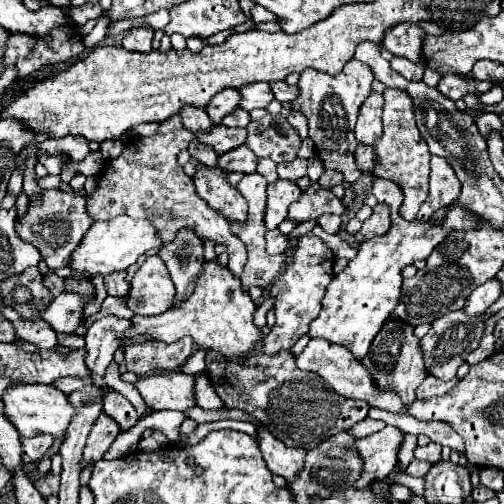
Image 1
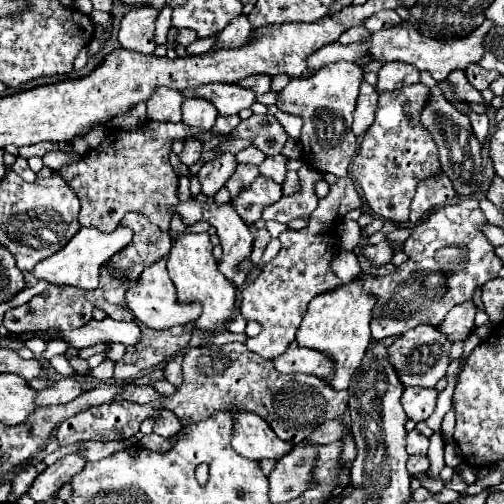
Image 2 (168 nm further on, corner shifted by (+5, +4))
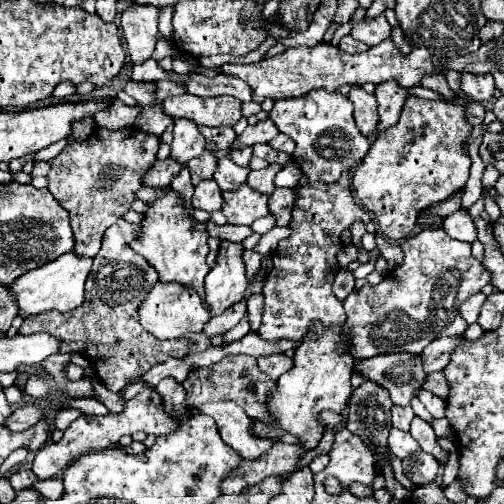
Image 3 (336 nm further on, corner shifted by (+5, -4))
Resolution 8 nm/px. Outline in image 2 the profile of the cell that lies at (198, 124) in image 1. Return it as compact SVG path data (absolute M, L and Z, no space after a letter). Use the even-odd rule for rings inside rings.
M158 88L146 102L148 118L158 122L180 122L182 120L182 92L170 88Z

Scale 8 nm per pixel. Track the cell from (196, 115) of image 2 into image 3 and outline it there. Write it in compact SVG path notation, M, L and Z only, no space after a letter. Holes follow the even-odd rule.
M176 120L174 140L170 144L170 158L178 164L188 164L192 158L198 158L204 152L204 140L196 124L190 120Z

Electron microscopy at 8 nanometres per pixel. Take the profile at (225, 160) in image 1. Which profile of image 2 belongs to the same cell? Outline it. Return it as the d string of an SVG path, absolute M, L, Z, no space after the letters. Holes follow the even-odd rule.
M224 152L218 158L206 162L202 166L202 170L198 172L200 184L202 184L202 192L206 196L214 196L224 186L224 182L234 174L236 166L238 166L236 156L230 154L230 152Z

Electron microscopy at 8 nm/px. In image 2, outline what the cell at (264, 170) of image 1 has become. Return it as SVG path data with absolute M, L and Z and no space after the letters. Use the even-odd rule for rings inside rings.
M248 146L246 150L242 150L242 152L236 154L236 160L238 160L240 164L254 164L254 166L258 166L258 164L262 164L262 162L266 160L266 154L260 152L260 150L254 148L254 146Z

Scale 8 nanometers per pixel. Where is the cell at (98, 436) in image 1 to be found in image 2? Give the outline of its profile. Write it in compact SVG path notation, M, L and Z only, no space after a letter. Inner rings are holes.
M78 452L66 454L64 458L60 458L56 464L48 466L32 484L32 488L28 490L28 494L40 502L40 500L48 500L62 484L70 482L74 474L78 474L86 464L86 458Z

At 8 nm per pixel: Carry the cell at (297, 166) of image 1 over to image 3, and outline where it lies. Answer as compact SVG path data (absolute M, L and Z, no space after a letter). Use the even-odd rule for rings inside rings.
M270 164L270 166L264 168L264 170L252 170L252 172L248 174L246 184L248 184L252 190L258 190L258 192L270 196L270 194L274 192L274 176L276 176L280 170L282 170L280 164Z

